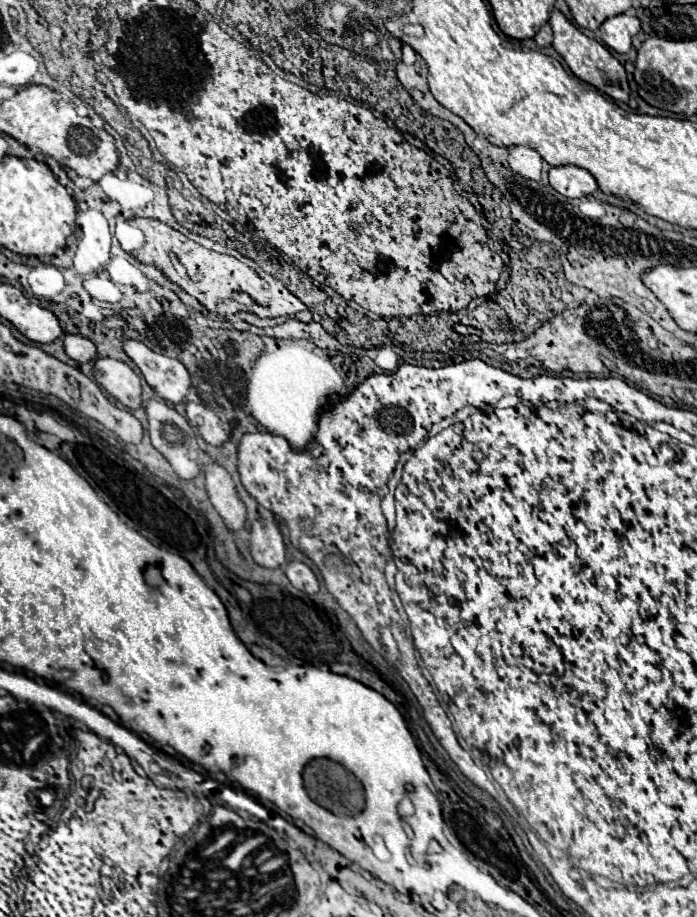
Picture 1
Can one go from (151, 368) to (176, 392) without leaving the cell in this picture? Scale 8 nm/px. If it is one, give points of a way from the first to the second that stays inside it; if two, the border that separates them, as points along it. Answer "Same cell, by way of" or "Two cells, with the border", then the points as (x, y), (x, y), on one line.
Same cell, by way of (160, 384)

